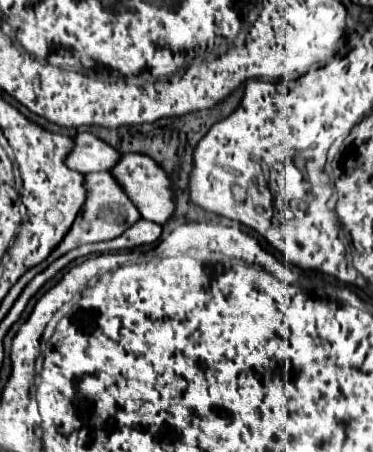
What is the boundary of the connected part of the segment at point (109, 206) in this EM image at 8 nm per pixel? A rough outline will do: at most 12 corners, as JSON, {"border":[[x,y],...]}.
{"border":[[111,172],[85,174],[87,202],[39,274],[69,250],[121,236],[141,214]]}

